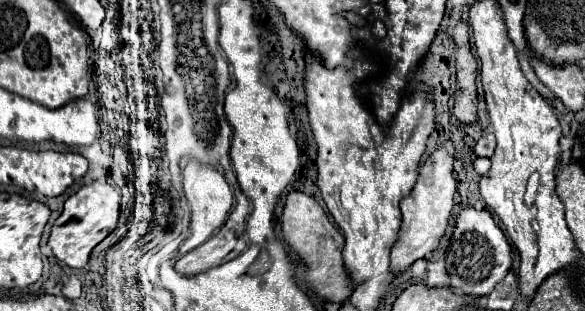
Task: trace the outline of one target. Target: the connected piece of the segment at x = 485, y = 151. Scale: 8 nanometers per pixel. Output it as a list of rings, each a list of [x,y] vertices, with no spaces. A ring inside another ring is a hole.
[[[486,133],[486,135],[482,135],[482,137],[478,139],[478,143],[476,143],[476,147],[474,147],[474,153],[476,153],[476,157],[492,157],[494,149],[496,149],[494,133]]]

